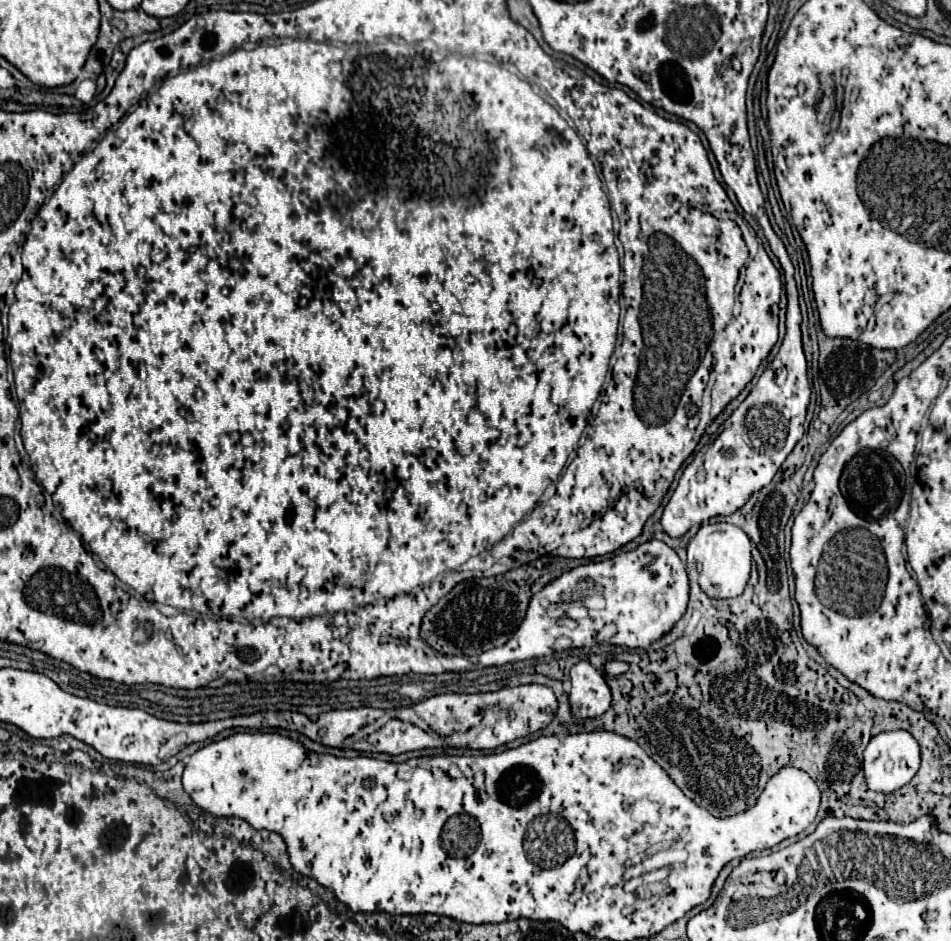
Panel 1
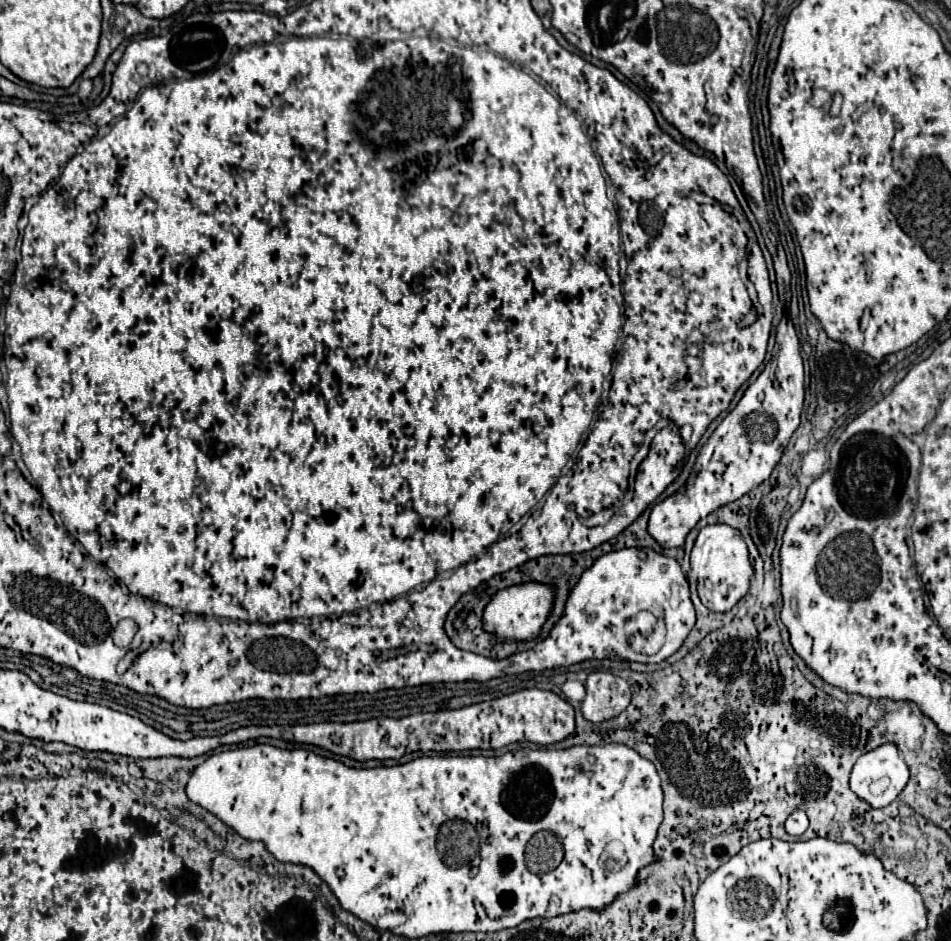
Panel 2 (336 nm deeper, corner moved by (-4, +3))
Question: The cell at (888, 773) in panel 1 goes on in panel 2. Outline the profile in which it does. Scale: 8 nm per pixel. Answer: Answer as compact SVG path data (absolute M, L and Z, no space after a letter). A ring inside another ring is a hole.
M885 743L877 749L861 755L855 761L851 779L849 779L849 787L861 801L869 803L873 809L881 809L899 797L899 793L903 791L907 781L909 781L909 767L905 765L899 749L893 743Z

